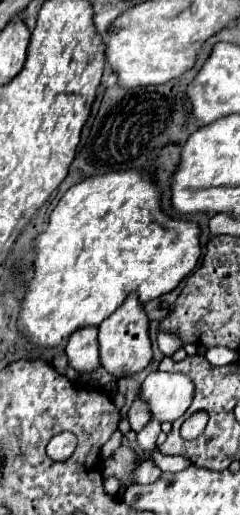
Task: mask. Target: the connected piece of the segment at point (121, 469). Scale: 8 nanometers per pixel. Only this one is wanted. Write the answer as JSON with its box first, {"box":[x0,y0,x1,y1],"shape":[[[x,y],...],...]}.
{"box":[102,446,140,486],"shape":[[[120,446],[112,454],[112,458],[102,462],[102,470],[104,470],[104,476],[118,476],[124,482],[124,486],[128,486],[130,484],[130,470],[134,468],[136,462],[140,462],[136,452],[128,446]]]}

